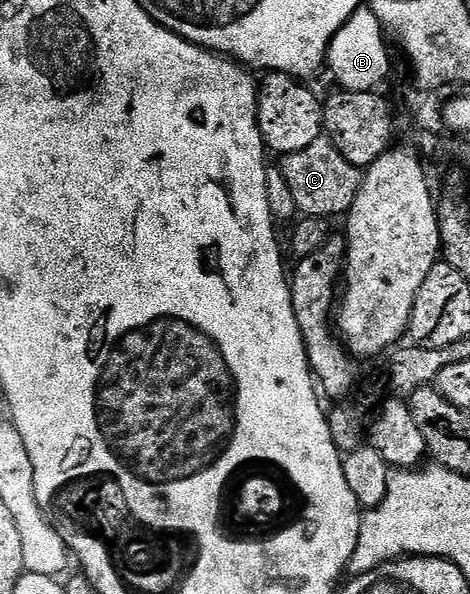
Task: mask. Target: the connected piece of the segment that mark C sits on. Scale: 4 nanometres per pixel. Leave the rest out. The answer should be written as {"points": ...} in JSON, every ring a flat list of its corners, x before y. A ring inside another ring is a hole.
{"points":[[322,137,311,141,307,149,284,156,279,163,287,186,295,199,295,205,302,216,325,219,329,215,344,216,352,208,352,203,359,195,362,168,351,165,343,153,329,140]]}

